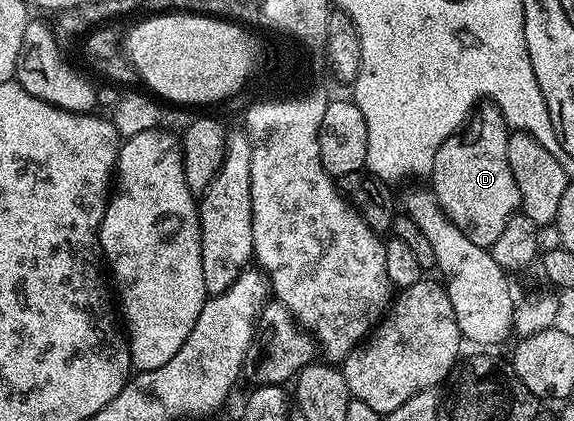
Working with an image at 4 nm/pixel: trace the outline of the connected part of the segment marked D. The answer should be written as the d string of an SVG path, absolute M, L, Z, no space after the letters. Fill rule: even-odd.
M484 103L475 110L474 119L469 120L455 135L448 137L446 143L438 147L438 155L434 155L434 167L430 174L432 194L438 199L449 221L475 245L491 247L498 239L498 235L506 231L506 223L510 223L510 219L517 216L520 209L518 183L514 183L510 159L506 159L509 132L510 127L504 122L500 110L491 103Z

